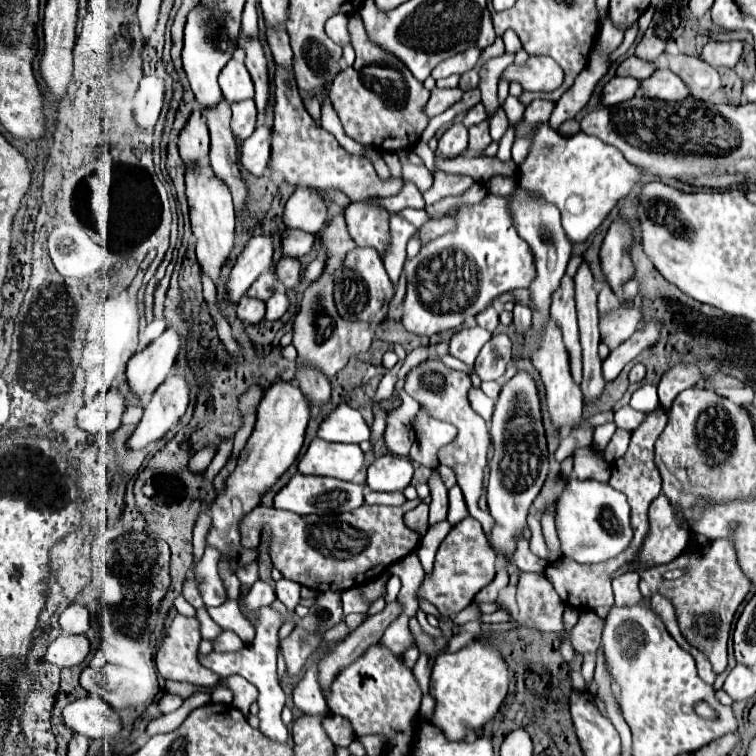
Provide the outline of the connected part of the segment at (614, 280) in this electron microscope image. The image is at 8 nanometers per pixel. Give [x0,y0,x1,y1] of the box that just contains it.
[599,221,635,293]

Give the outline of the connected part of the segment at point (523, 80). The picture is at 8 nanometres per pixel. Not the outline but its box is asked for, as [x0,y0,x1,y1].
[503,57,561,91]

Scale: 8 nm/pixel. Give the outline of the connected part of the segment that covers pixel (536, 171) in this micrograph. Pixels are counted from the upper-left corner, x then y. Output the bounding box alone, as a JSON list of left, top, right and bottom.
[517,99,641,243]

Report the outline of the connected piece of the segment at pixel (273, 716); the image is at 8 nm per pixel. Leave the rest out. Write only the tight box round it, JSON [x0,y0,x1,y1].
[199,607,289,743]

